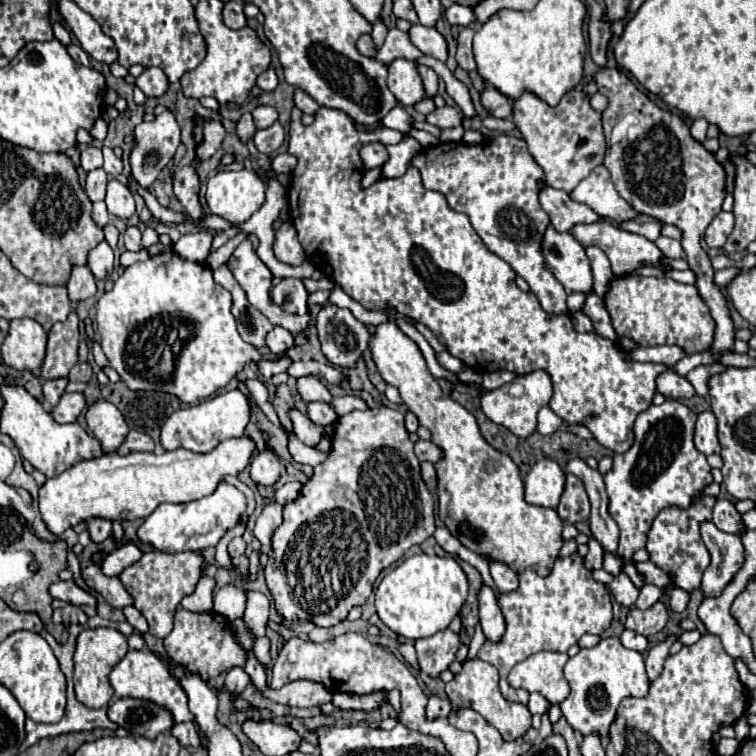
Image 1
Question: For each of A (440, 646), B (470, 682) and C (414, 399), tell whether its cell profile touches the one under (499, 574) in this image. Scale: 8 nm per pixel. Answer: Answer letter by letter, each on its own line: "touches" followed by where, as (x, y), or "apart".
A: apart
B: apart
C: touches (502, 561)

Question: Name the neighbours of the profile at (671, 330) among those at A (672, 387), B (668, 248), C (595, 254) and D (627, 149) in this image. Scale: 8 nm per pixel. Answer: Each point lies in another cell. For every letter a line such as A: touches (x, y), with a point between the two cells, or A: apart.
A: apart
B: apart
C: touches (609, 287)
D: touches (709, 313)

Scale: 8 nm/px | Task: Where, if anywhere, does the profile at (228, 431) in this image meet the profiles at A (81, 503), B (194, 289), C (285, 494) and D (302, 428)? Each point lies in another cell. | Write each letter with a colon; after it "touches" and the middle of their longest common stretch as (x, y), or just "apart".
A: touches (204, 452)
B: touches (205, 398)
C: apart
D: apart

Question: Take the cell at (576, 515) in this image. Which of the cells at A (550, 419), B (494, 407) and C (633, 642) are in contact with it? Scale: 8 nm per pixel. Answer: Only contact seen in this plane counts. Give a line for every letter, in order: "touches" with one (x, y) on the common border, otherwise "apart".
A: apart
B: apart
C: apart

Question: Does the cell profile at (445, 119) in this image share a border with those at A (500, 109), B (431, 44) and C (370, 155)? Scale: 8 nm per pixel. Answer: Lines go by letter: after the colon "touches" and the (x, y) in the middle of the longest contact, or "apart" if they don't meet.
A: apart
B: apart
C: apart

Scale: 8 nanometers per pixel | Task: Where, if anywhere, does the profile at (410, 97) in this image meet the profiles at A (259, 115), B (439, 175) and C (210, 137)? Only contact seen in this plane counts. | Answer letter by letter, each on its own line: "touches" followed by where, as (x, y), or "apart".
A: apart
B: apart
C: apart

